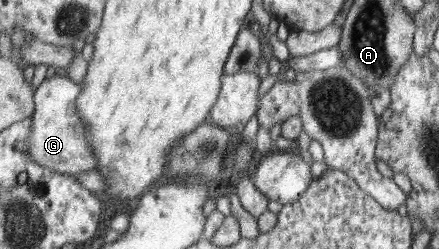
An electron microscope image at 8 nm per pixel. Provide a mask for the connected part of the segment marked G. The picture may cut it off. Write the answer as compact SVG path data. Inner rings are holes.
M65 75L48 77L35 89L34 132L31 132L30 140L23 141L23 148L31 152L35 162L61 174L76 175L97 168L95 150L91 150L91 142L87 140L87 126L79 116L81 91L83 84L73 82Z

